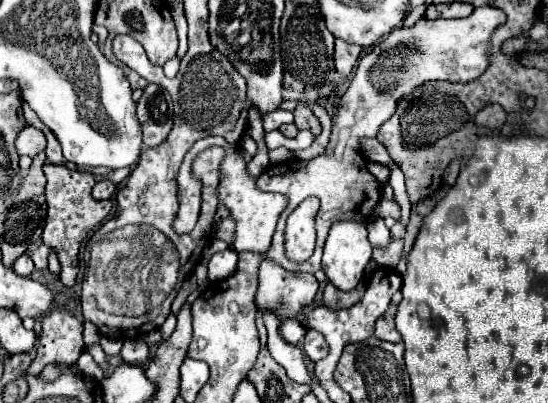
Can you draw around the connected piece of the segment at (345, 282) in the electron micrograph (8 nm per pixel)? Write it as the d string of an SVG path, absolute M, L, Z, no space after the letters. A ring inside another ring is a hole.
M354 220L334 222L330 226L326 244L324 244L324 256L322 256L322 270L328 276L328 280L340 288L340 290L352 290L362 280L364 266L368 264L372 254L372 244L368 242L368 230L366 224L358 224Z

